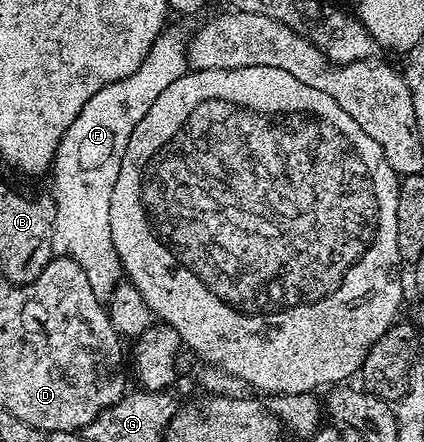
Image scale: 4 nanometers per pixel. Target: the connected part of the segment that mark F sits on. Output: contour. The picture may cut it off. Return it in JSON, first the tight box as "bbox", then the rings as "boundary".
{"bbox":[50,30,189,298],"boundary":[[[165,30],[150,46],[150,54],[130,74],[130,78],[122,78],[94,94],[86,106],[70,122],[70,130],[62,138],[62,142],[56,151],[56,159],[50,169],[52,176],[51,194],[52,201],[56,203],[56,213],[54,214],[54,230],[52,231],[52,251],[61,256],[69,256],[82,270],[86,270],[86,278],[90,278],[90,286],[101,298],[111,297],[112,289],[116,287],[122,276],[120,267],[120,256],[116,253],[116,247],[110,234],[110,198],[114,194],[114,182],[118,182],[118,170],[122,170],[122,158],[126,154],[128,139],[133,130],[142,122],[146,110],[178,78],[182,78],[189,71],[188,54],[186,51],[185,33],[171,32]]]}

